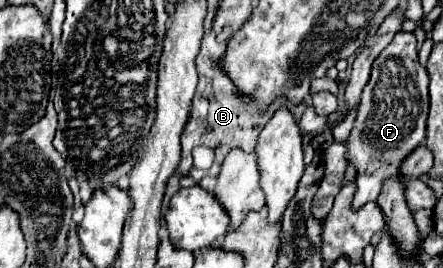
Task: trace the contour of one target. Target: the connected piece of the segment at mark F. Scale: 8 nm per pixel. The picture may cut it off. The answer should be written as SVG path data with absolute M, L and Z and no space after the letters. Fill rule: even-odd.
M401 31L375 59L371 77L363 89L359 117L349 135L347 161L351 161L357 169L353 207L377 201L383 177L387 177L395 165L401 165L401 161L425 139L427 113L427 69L419 65L415 35Z

